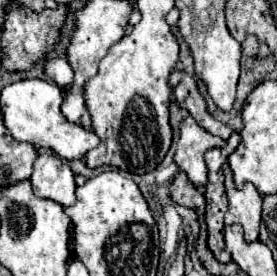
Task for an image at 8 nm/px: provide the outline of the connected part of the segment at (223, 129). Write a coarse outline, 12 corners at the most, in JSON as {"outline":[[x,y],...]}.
{"outline":[[173,72],[169,86],[179,108],[201,128],[227,140],[233,130],[211,118],[197,80]]}

